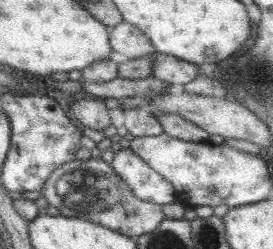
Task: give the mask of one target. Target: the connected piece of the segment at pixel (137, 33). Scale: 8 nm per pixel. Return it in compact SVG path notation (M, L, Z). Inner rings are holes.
M121 22L110 31L110 42L119 59L142 58L157 51L150 37L138 26Z

